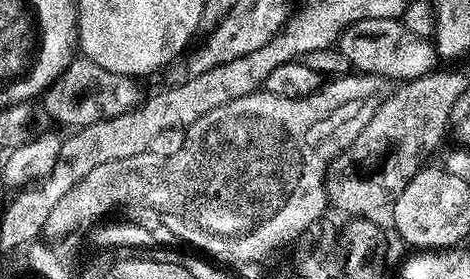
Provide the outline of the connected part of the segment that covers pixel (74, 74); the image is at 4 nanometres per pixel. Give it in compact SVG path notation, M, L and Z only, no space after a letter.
M75 56L43 90L43 110L53 121L60 122L63 126L71 126L67 128L97 124L101 120L121 116L139 105L141 93L139 94L135 82L136 79L132 75L109 72L109 68L101 68L101 64L93 64L93 60Z

